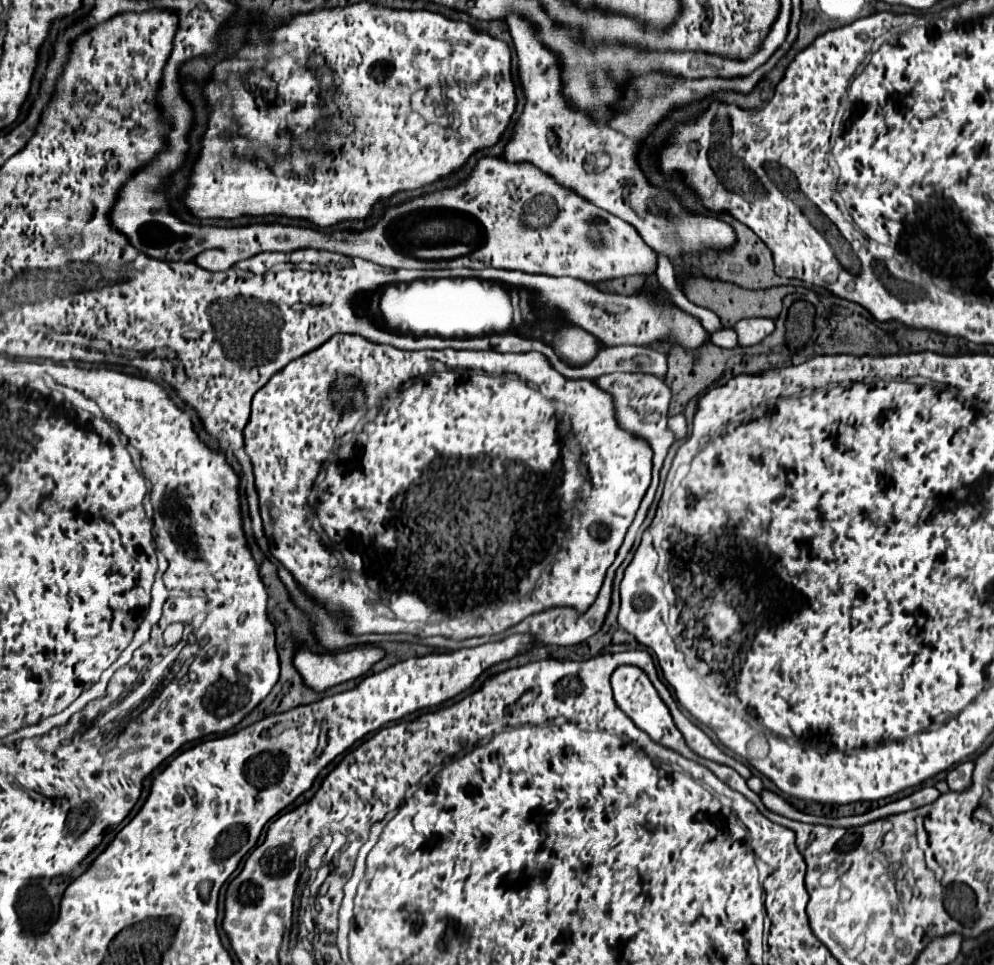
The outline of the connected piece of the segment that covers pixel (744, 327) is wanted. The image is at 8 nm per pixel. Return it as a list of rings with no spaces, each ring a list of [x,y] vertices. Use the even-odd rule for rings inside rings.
[[[768,318],[742,319],[734,326],[738,334],[738,343],[748,347],[760,343],[768,333],[774,331],[774,321]]]

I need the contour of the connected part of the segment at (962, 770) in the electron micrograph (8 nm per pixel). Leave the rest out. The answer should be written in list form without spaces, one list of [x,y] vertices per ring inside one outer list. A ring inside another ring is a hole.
[[[970,761],[956,765],[945,779],[949,789],[952,789],[952,791],[964,791],[966,787],[970,787],[970,783],[972,783],[972,769],[974,769],[974,763],[970,763]]]

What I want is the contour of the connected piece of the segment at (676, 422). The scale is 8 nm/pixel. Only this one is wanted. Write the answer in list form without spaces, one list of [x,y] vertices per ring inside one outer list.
[[[683,413],[670,417],[668,428],[674,433],[675,440],[683,439],[687,435],[687,423]]]

